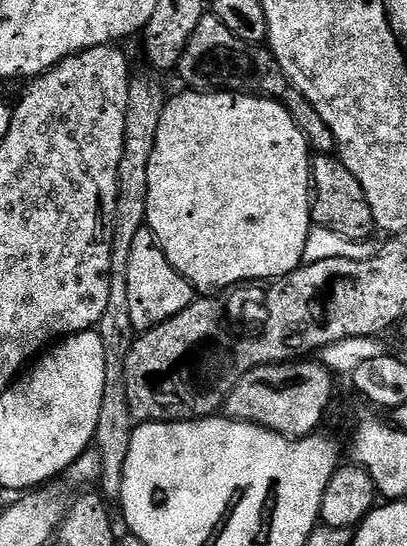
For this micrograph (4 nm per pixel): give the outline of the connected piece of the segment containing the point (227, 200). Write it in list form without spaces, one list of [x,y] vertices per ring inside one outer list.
[[[192,89],[182,90],[182,95],[177,95],[168,100],[163,109],[162,116],[159,120],[159,129],[155,136],[155,145],[152,150],[150,164],[148,166],[148,194],[147,194],[147,209],[145,222],[149,228],[150,233],[155,237],[155,241],[163,249],[163,253],[167,257],[167,261],[171,261],[171,265],[177,270],[178,273],[186,279],[194,290],[201,295],[215,295],[217,291],[224,292],[225,290],[232,289],[242,283],[252,283],[263,279],[281,279],[285,275],[289,275],[296,269],[302,266],[305,257],[305,246],[307,245],[307,237],[311,230],[311,148],[307,137],[303,133],[303,129],[299,129],[299,125],[295,125],[295,119],[291,117],[291,113],[277,102],[275,99],[265,99],[261,95],[250,95],[248,93],[237,93],[226,91],[224,89],[214,89],[212,91],[195,91]]]

